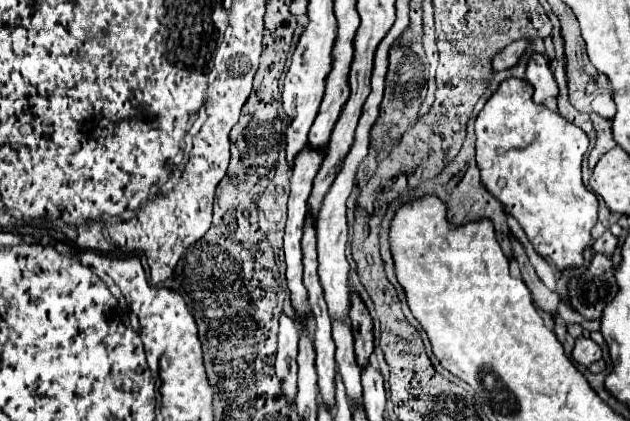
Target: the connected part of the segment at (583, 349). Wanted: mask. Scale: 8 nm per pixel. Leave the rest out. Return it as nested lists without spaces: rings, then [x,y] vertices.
[[[578,338],[576,344],[574,344],[572,356],[574,356],[576,362],[588,366],[588,364],[592,364],[592,362],[596,362],[596,360],[602,358],[602,350],[600,350],[600,346],[594,340],[590,340],[590,338]]]

